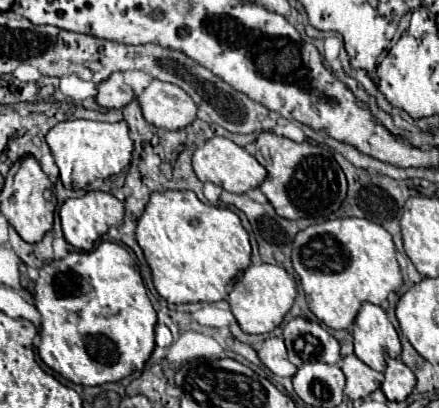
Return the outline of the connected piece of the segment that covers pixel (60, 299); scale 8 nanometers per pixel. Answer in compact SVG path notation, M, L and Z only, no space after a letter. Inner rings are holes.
M103 240L91 252L69 252L61 260L47 262L39 270L39 278L35 282L35 306L41 314L41 344L37 348L39 358L51 370L75 384L99 386L117 382L133 370L141 370L155 348L153 330L157 314L145 294L133 256L115 242Z

